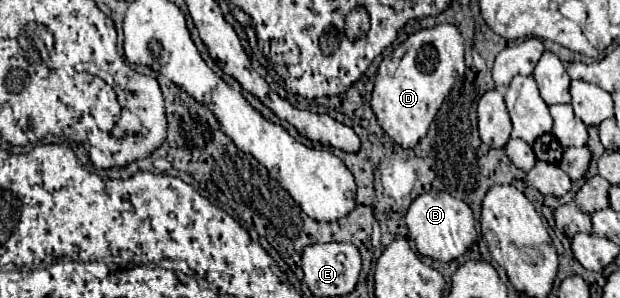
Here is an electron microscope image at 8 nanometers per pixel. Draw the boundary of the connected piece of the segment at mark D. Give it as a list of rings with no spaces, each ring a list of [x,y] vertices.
[[[444,23],[410,35],[390,57],[380,63],[376,75],[370,103],[380,127],[400,147],[416,147],[416,143],[428,133],[428,127],[446,95],[464,75],[464,69],[464,39],[454,25]]]

